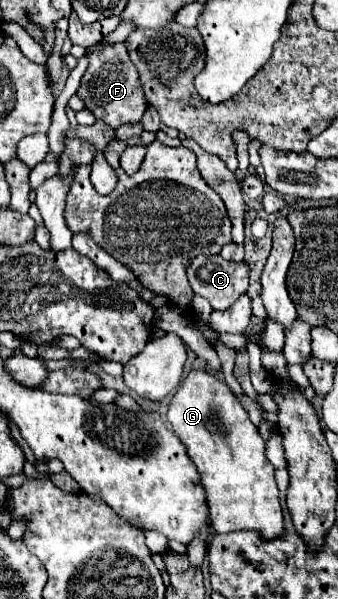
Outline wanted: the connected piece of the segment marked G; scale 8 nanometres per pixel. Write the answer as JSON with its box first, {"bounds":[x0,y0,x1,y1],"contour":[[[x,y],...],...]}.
{"bounds":[167,370,285,540],"contour":[[[191,370],[171,398],[167,418],[201,474],[215,532],[255,530],[263,540],[281,538],[285,526],[273,478],[275,468],[265,456],[265,440],[229,386],[205,370]]]}

